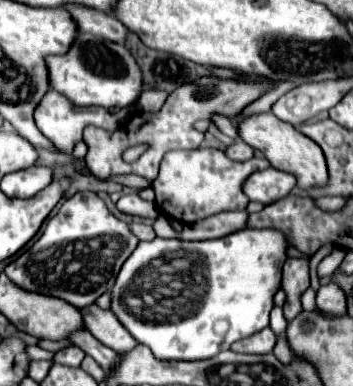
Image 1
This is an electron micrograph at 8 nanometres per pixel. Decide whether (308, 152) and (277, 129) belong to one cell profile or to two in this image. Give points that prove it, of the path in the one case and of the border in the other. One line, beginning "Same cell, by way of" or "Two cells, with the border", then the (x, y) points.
Same cell, by way of (292, 140)

